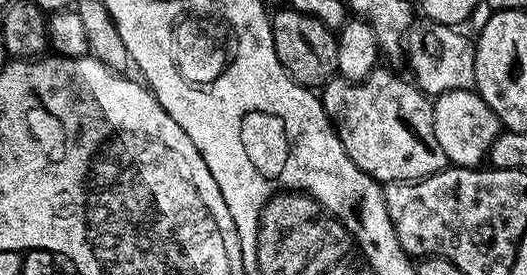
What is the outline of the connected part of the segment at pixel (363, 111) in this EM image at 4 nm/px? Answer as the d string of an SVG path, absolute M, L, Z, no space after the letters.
M376 68L364 82L350 82L347 78L336 76L321 87L323 107L345 152L349 152L349 160L353 160L353 164L357 164L361 172L373 176L381 184L420 182L423 178L446 170L449 165L447 157L445 152L441 152L437 132L433 132L432 99L424 94L414 81L406 77L403 79L401 75L383 69Z

